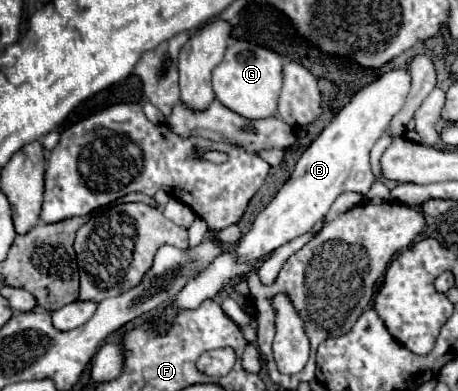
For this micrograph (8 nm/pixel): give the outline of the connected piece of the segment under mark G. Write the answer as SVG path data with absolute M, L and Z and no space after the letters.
M231 41L223 61L213 69L213 89L217 101L245 119L265 119L277 113L277 101L283 85L283 59L265 47Z

